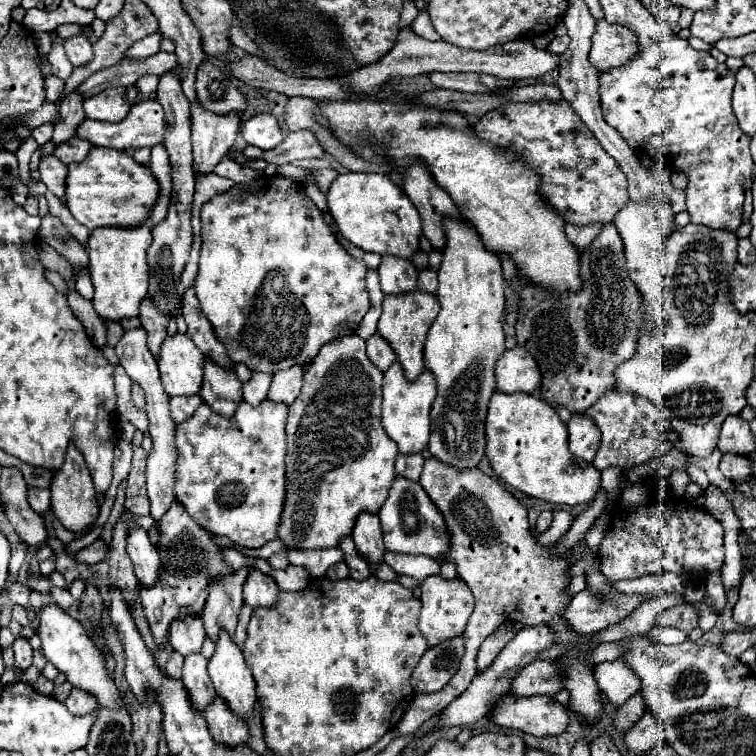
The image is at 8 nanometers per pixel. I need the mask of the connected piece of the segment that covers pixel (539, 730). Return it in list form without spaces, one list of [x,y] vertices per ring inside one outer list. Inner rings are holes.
[[[504,695],[504,699],[500,699],[498,707],[494,709],[492,721],[500,727],[508,727],[508,729],[518,729],[524,733],[530,733],[534,737],[558,737],[566,731],[568,727],[568,711],[564,705],[560,705],[554,697],[546,697],[546,695],[536,695],[536,697],[520,697],[514,699],[512,695]]]

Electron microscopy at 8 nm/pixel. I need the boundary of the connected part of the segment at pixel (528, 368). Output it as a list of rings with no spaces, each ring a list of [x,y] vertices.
[[[524,347],[504,351],[496,363],[496,391],[532,393],[540,387],[540,371]]]

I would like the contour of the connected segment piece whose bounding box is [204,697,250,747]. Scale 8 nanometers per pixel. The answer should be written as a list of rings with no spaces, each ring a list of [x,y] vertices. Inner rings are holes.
[[[220,697],[214,699],[214,703],[206,709],[204,717],[208,723],[208,731],[216,739],[216,743],[222,743],[226,747],[246,745],[250,737],[248,727],[232,711],[228,711],[226,703],[222,703]]]

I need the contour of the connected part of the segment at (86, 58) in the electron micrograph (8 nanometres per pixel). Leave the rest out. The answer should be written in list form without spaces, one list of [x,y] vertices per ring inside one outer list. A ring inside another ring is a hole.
[[[84,35],[66,39],[64,49],[66,49],[66,55],[74,67],[80,67],[80,63],[92,61],[92,43]]]

